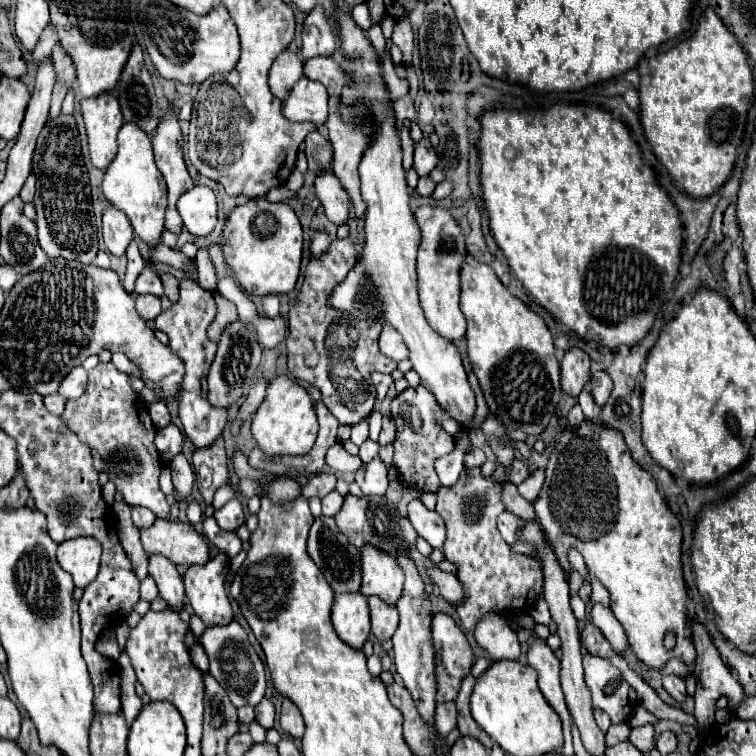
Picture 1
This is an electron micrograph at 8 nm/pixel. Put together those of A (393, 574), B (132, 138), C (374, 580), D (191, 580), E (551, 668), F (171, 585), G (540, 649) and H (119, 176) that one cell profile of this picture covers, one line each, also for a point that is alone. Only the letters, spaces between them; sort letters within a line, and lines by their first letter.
A C
B H
D
E G
F

